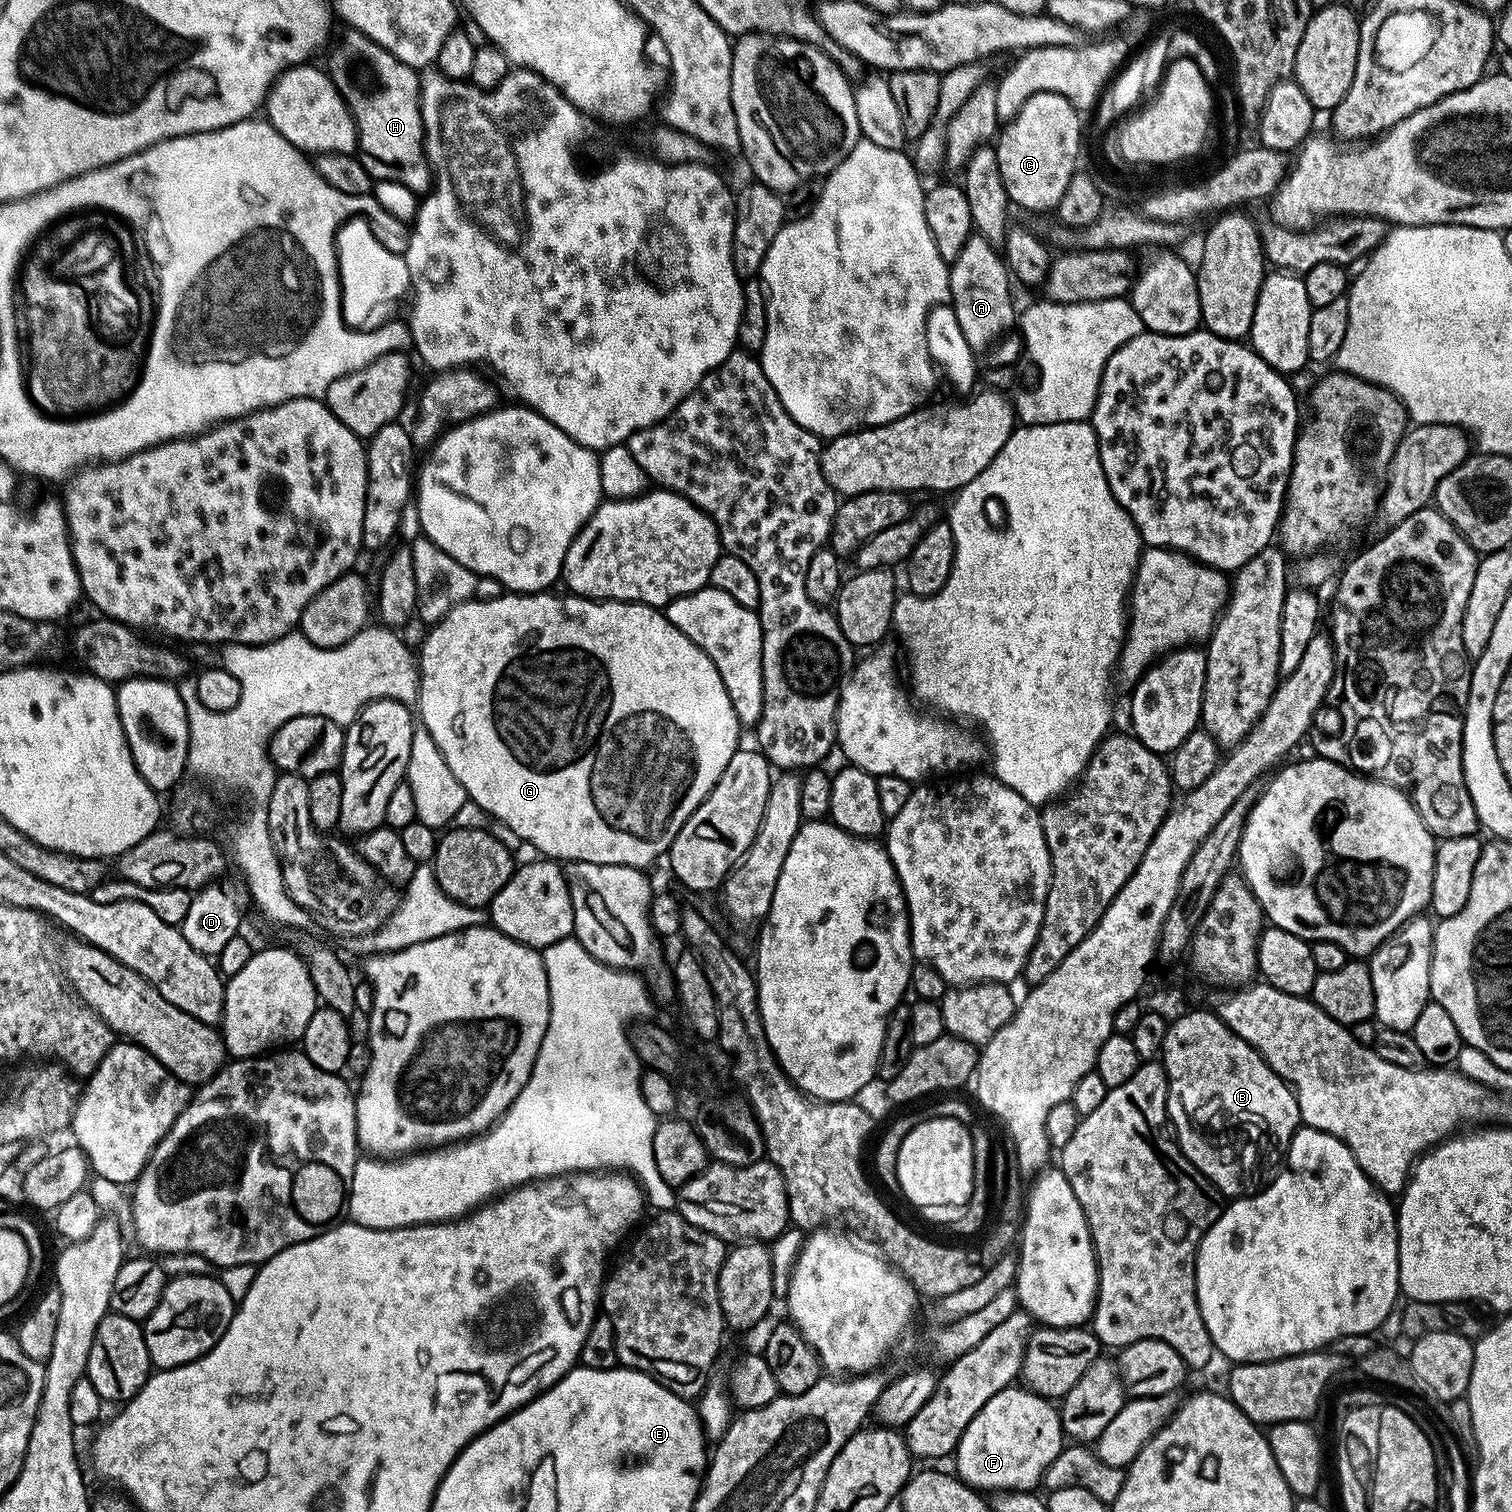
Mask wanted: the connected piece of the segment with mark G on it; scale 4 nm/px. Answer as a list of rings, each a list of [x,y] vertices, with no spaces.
[[[545,590],[505,594],[493,600],[473,598],[454,606],[450,614],[429,627],[428,637],[418,647],[419,723],[433,736],[450,771],[465,787],[467,799],[510,826],[525,845],[533,844],[541,857],[557,862],[577,860],[647,869],[647,864],[667,853],[686,818],[698,810],[718,778],[722,778],[722,770],[726,770],[730,758],[738,751],[742,726],[734,714],[734,706],[730,706],[730,694],[726,694],[726,686],[722,686],[714,662],[710,662],[705,652],[694,646],[674,622],[666,619],[661,609],[648,604],[632,604],[628,600],[590,600],[575,594],[564,594],[564,597],[552,594]]]

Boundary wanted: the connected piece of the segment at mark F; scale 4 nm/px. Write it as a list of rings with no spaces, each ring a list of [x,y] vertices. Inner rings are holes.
[[[1023,1386],[1004,1388],[994,1394],[994,1398],[990,1398],[990,1402],[986,1402],[986,1406],[982,1406],[982,1410],[974,1414],[974,1418],[970,1418],[970,1426],[966,1426],[954,1453],[954,1472],[964,1483],[988,1494],[1027,1492],[1043,1481],[1044,1471],[1050,1466],[1050,1462],[1054,1462],[1054,1458],[1058,1458],[1064,1447],[1066,1437],[1060,1421],[1060,1409],[1049,1397],[1040,1396]]]

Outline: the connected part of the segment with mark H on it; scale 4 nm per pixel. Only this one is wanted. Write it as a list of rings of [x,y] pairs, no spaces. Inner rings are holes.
[[[348,30],[345,33],[336,45],[333,43],[327,49],[326,71],[356,123],[356,147],[362,166],[366,166],[373,181],[402,182],[402,186],[411,192],[427,193],[433,178],[432,167],[428,165],[428,156],[424,152],[421,73],[398,62],[394,54],[361,32]]]

